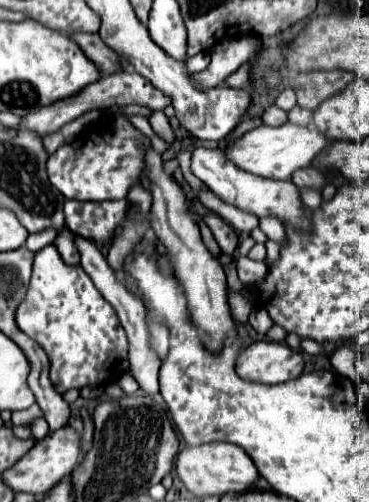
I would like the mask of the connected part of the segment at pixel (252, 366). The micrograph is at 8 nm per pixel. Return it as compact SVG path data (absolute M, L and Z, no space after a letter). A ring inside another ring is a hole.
M257 340L241 350L235 372L247 382L281 384L303 372L303 358L287 344L273 340Z

